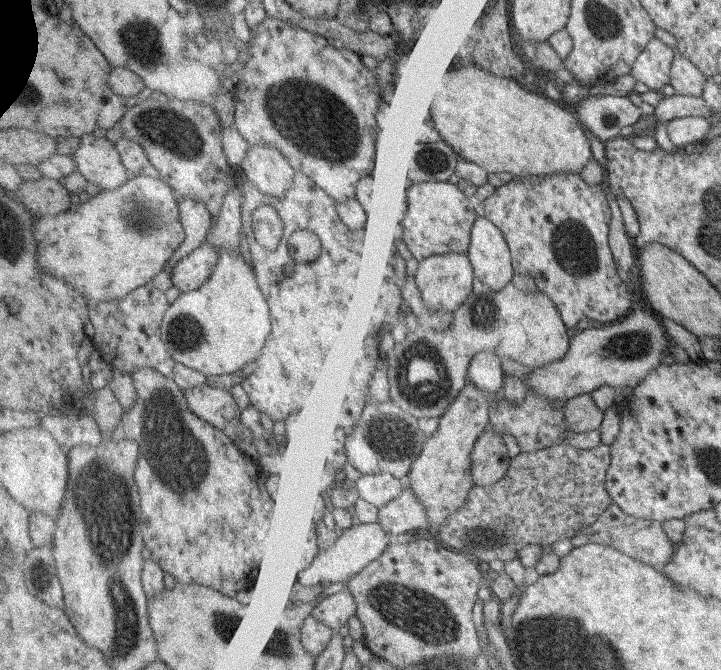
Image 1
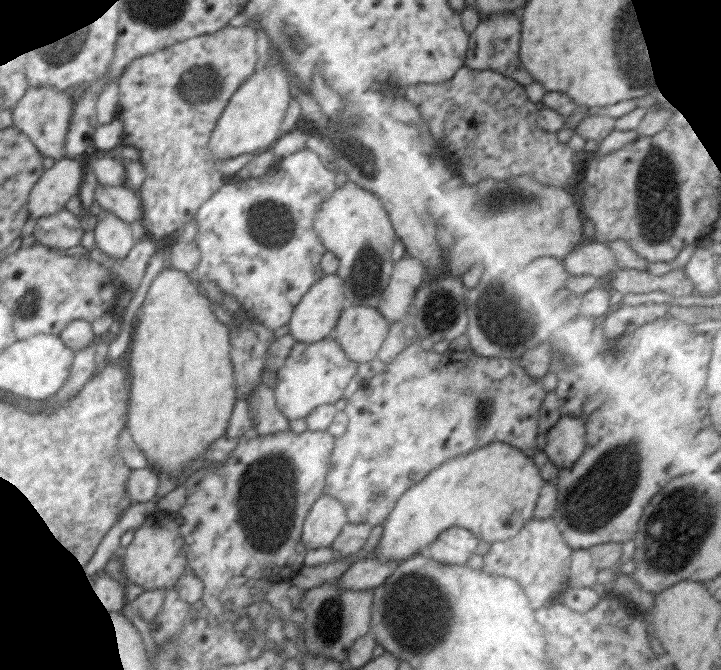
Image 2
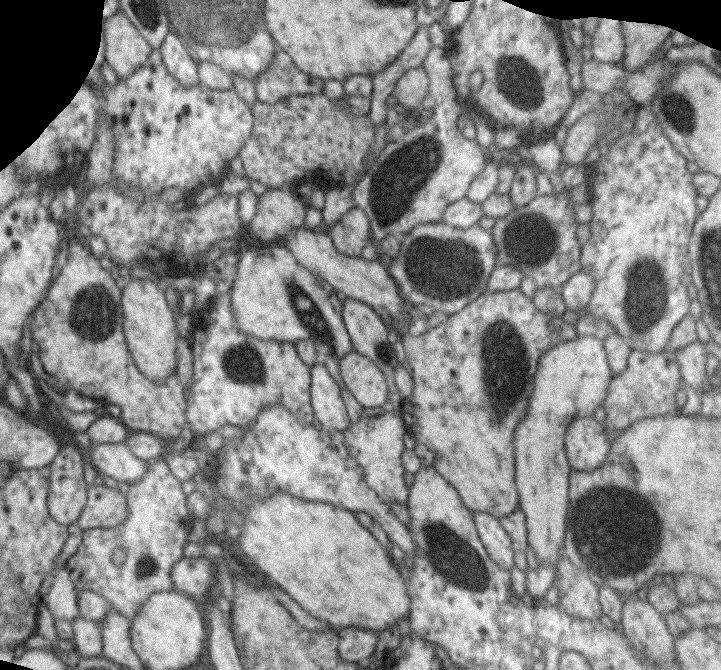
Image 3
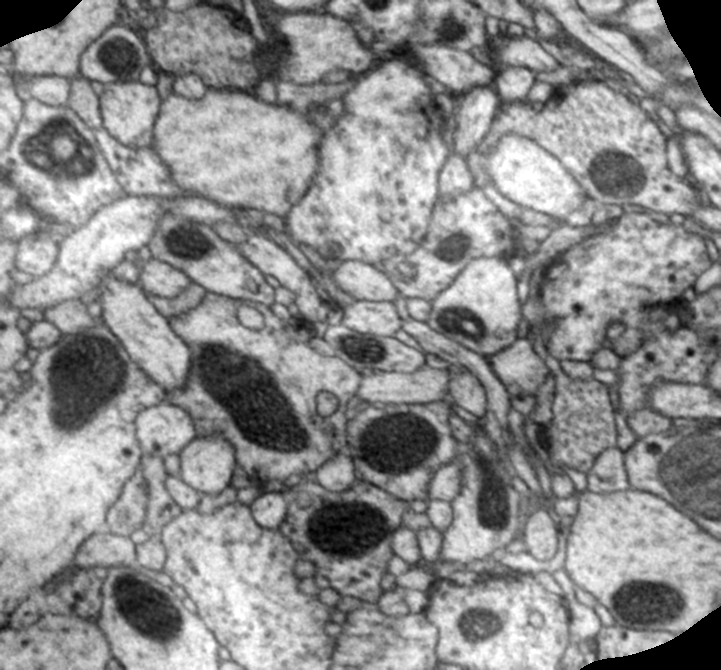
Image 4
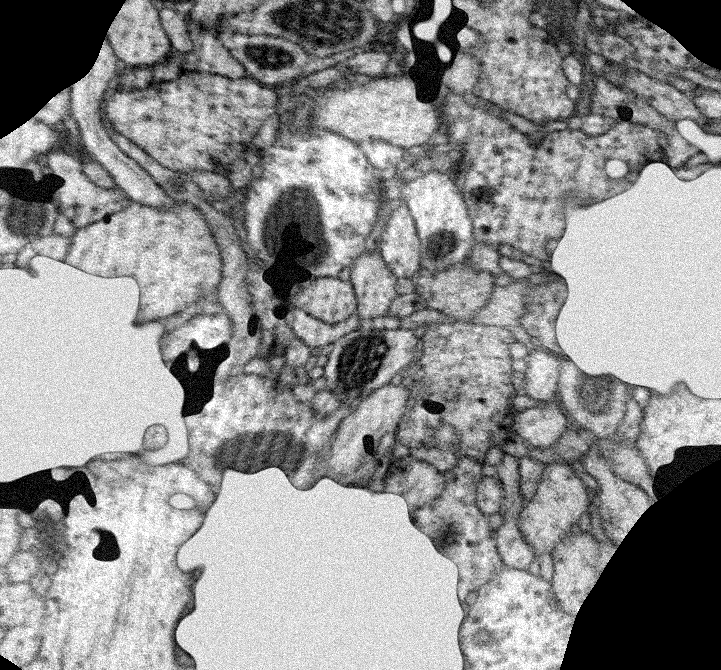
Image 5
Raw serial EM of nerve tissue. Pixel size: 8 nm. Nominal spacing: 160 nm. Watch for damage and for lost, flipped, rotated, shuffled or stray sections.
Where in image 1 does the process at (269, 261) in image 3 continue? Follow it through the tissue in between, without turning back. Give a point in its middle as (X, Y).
(426, 376)

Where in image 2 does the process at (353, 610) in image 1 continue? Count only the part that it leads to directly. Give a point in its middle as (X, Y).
(700, 269)

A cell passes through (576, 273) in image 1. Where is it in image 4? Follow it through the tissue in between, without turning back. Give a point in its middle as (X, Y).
(464, 231)

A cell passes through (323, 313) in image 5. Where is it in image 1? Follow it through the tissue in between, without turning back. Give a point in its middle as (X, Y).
(490, 253)

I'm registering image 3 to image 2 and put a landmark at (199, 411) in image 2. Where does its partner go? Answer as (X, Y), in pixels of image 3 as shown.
(331, 544)

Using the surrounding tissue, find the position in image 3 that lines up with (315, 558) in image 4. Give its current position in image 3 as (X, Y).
(576, 233)

